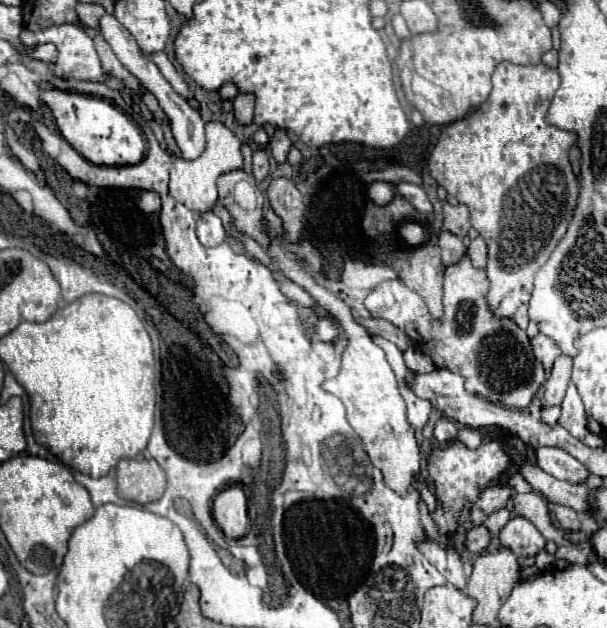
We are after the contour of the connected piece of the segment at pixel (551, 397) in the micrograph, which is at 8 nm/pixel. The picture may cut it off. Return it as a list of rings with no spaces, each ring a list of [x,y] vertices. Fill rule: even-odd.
[[[558,356],[550,378],[544,382],[544,396],[542,396],[544,408],[562,404],[564,392],[570,384],[570,374],[572,374],[572,358],[570,356]]]

